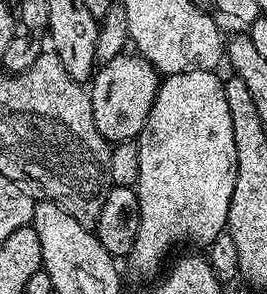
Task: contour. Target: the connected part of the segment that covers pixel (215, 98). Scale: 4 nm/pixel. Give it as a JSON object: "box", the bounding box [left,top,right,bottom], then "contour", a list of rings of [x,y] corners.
{"box":[128,69,238,278],"contour":[[[213,69],[169,74],[159,84],[152,111],[148,111],[142,134],[136,138],[140,151],[140,175],[136,186],[140,223],[128,262],[142,277],[153,278],[163,268],[164,262],[171,256],[173,245],[191,241],[194,245],[208,247],[225,230],[238,160],[236,139],[232,139],[232,115],[228,115],[228,101],[224,99],[224,81],[218,75]]]}

